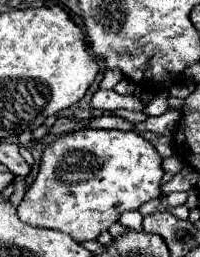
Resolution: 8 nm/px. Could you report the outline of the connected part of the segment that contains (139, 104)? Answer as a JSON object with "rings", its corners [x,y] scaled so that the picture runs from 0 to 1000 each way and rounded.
{"rings":[[[495,346],[465,370],[465,416],[510,428],[655,424],[655,432],[715,432],[725,401],[665,370],[595,370],[570,350]]]}

